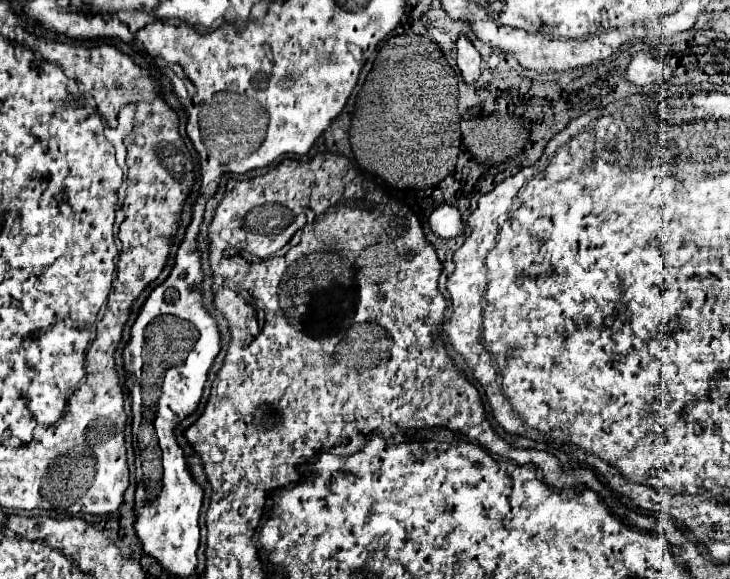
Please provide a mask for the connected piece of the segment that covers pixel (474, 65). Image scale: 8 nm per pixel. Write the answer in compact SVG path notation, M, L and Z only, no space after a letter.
M461 34L455 42L457 46L457 66L465 78L465 82L475 82L481 74L481 54L471 44L471 40Z

